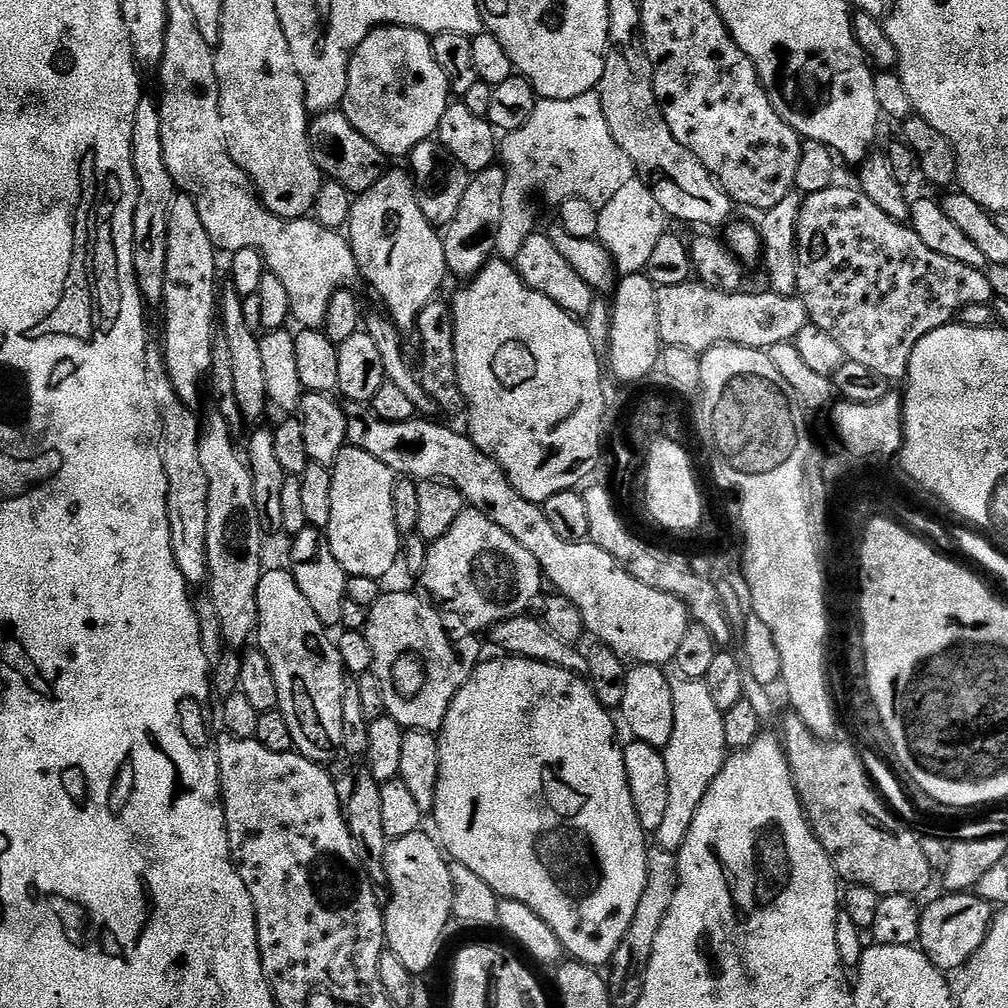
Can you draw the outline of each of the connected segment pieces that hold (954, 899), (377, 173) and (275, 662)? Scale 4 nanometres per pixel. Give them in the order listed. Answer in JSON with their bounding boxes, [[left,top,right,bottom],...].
[[920,892,993,974],[308,111,390,194],[258,568,346,765]]

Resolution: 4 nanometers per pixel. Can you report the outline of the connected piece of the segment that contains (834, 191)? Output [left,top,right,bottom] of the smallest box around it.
[796,186,994,382]

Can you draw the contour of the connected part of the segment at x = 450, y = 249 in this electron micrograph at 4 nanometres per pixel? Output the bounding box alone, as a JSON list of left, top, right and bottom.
[443,166,506,282]

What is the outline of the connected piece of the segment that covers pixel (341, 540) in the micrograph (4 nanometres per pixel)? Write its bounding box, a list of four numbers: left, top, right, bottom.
[326,446,402,580]

